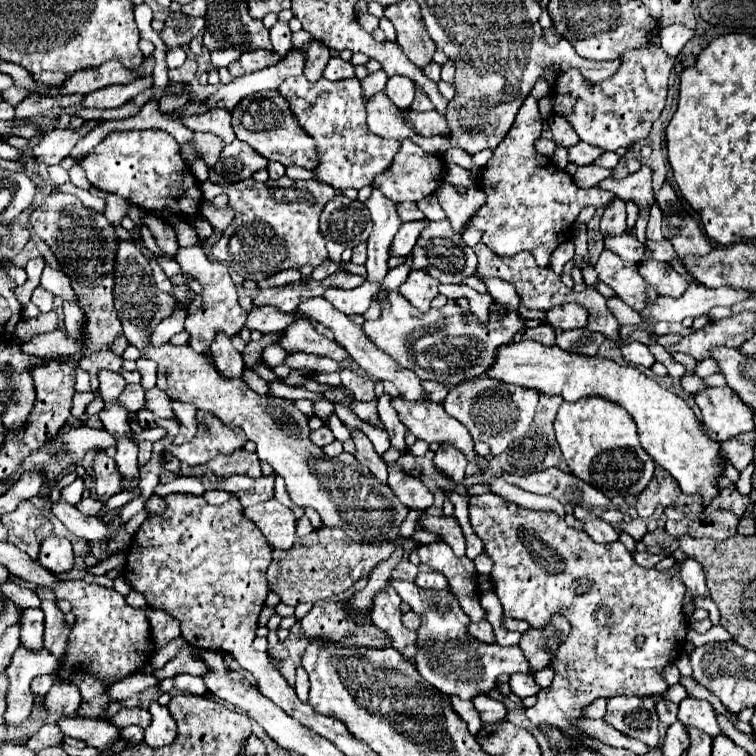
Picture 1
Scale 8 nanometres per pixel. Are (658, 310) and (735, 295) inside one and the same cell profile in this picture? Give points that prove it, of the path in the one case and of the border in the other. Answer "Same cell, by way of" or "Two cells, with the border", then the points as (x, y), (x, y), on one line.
Same cell, by way of (697, 302)

